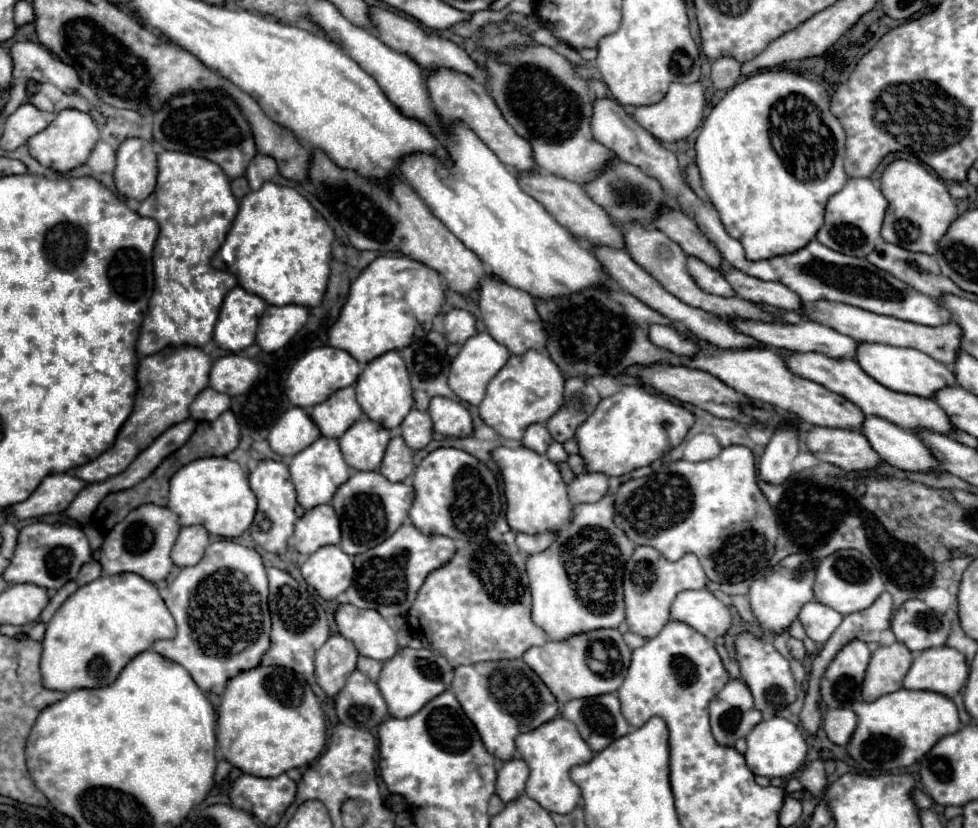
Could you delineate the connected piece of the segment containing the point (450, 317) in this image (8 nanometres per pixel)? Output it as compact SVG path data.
M452 309L444 317L444 335L450 343L462 345L466 339L476 335L474 315L464 309Z

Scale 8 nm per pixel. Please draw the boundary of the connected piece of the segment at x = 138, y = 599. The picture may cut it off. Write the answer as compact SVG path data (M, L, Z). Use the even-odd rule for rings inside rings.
M136 573L98 577L72 593L50 619L40 661L44 685L56 691L106 687L130 659L148 651L154 641L174 635L174 617L152 583Z

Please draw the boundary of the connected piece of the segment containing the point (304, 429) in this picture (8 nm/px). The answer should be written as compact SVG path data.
M290 407L272 427L268 443L274 453L292 457L296 455L296 451L302 451L304 447L308 447L308 443L312 443L312 439L318 437L320 429L316 427L316 423L312 423L308 413L302 407Z

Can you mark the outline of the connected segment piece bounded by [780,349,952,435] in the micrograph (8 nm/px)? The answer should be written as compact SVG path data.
M780 349L780 355L782 355L788 369L794 375L810 379L814 383L820 383L826 389L846 397L856 407L860 407L864 415L882 417L882 419L886 419L890 423L896 423L896 425L900 425L904 429L926 427L926 429L932 429L936 433L946 433L946 435L952 429L950 419L944 415L942 407L934 399L892 391L892 389L880 385L878 381L874 381L870 375L866 375L862 371L862 367L854 359L828 359L826 355L820 355L820 353L814 353L814 351L812 353L800 353L800 351L788 351L788 349Z

